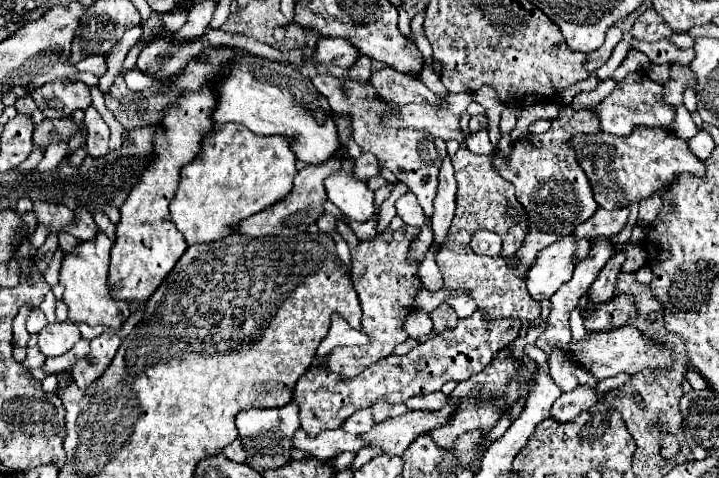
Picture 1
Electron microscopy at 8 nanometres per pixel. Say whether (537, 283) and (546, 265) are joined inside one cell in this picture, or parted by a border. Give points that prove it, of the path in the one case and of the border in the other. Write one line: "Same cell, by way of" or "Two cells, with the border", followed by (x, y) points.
Same cell, by way of (545, 274)

